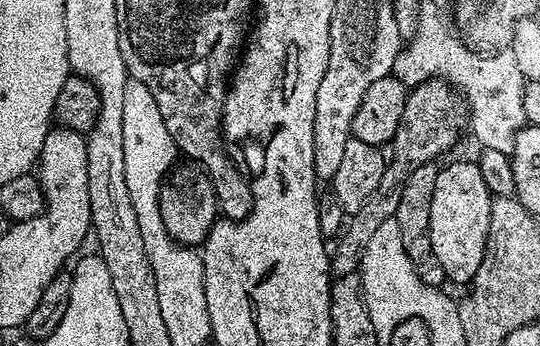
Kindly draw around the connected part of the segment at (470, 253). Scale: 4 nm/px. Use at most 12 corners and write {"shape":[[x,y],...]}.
{"shape":[[480,163],[438,167],[431,250],[450,285],[483,266],[493,198]]}

